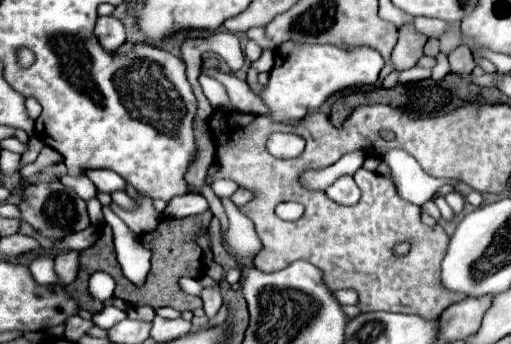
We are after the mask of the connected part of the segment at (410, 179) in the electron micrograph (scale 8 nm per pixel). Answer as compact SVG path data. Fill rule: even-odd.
M386 150L380 158L390 166L398 194L412 204L422 206L434 198L440 186L446 184L446 180L438 180L426 174L420 164L404 150Z

